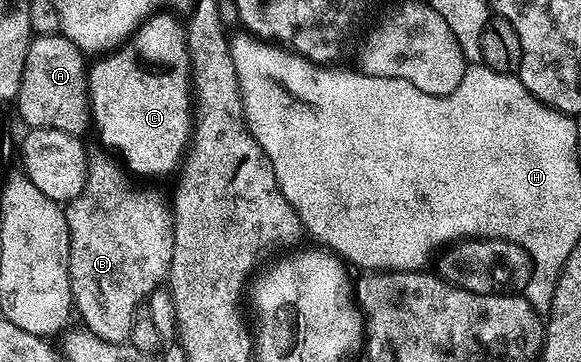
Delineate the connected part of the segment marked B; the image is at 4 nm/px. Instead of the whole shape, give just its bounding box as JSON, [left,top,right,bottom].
[64,150,174,343]

